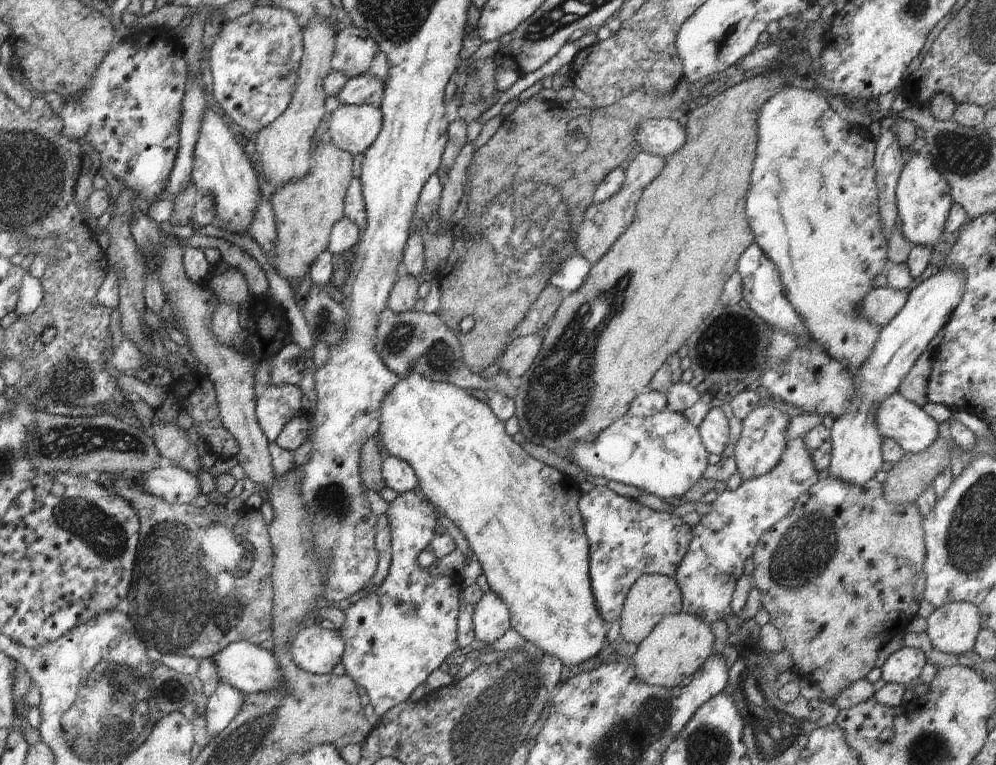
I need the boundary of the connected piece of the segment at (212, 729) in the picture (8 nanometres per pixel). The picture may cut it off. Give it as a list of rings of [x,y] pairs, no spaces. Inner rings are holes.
[[[220,683],[215,693],[208,697],[206,705],[206,728],[208,734],[219,735],[241,711],[244,694],[228,683]]]

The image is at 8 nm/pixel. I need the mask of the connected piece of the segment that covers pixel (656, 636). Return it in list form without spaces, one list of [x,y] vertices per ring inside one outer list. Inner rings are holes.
[[[684,612],[664,617],[653,631],[637,645],[630,659],[635,675],[646,684],[674,688],[682,686],[710,658],[716,654],[715,636],[711,625],[700,617]]]

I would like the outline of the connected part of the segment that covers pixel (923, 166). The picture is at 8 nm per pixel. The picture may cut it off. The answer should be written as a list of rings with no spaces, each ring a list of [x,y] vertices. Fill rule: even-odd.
[[[916,153],[907,158],[900,173],[895,190],[897,198],[897,211],[902,222],[903,237],[911,245],[934,248],[934,242],[945,231],[945,224],[953,205],[949,184],[936,170],[929,155],[922,156]]]

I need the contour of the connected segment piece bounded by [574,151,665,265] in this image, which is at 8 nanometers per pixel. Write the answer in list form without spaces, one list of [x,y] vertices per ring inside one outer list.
[[[639,152],[625,164],[625,181],[620,190],[604,202],[594,202],[585,210],[585,215],[576,233],[574,242],[576,254],[584,257],[591,265],[598,262],[609,250],[624,231],[632,224],[635,217],[637,202],[644,189],[660,176],[665,165],[665,157]]]

